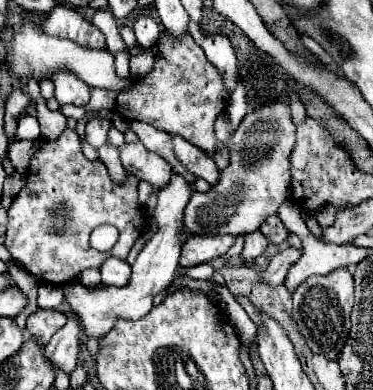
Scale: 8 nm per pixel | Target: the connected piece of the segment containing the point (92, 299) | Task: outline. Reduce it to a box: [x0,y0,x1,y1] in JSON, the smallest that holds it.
[63,174,193,338]

